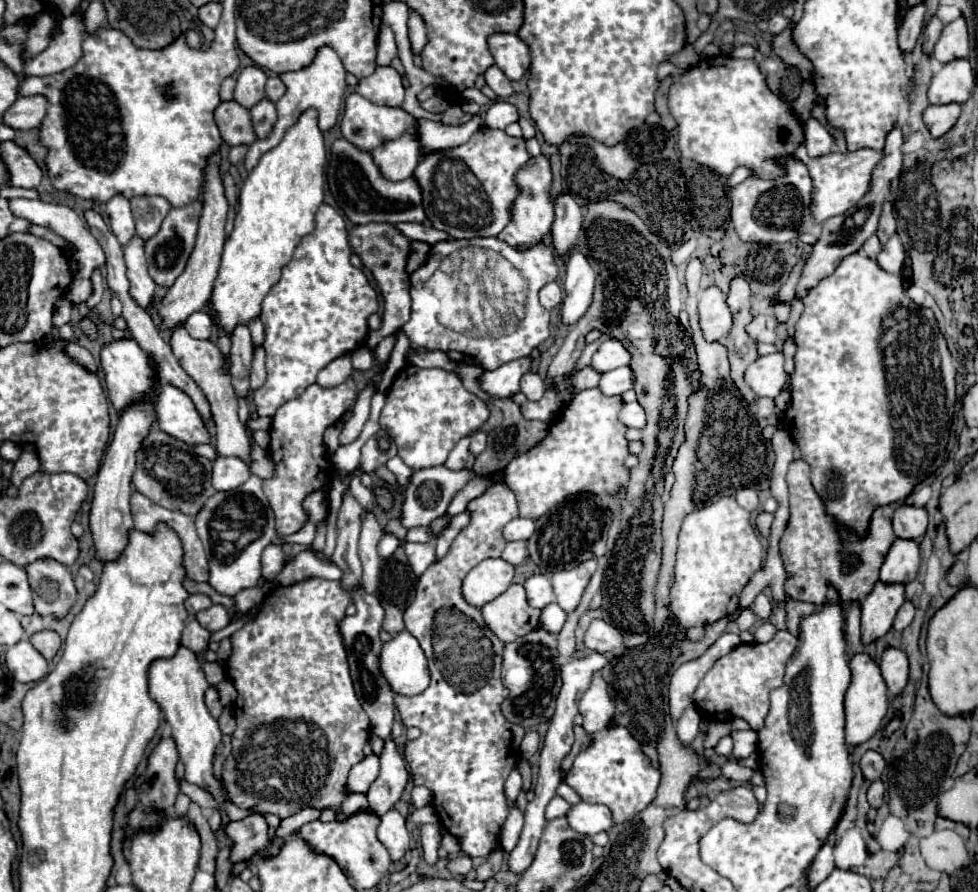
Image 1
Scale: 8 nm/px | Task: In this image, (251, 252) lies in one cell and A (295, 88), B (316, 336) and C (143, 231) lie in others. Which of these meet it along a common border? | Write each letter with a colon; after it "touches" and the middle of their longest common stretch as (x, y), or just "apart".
A: touches (287, 129)
B: touches (289, 259)
C: apart

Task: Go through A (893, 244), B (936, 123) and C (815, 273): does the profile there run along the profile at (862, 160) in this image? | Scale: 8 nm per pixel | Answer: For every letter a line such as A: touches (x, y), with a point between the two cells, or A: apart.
A: apart
B: apart
C: touches (862, 196)

